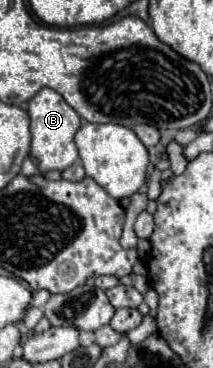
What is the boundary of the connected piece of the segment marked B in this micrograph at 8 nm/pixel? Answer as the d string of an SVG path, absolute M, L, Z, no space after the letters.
M43 88L29 100L29 116L31 116L31 160L39 168L39 172L49 170L65 170L73 162L77 162L77 146L73 142L75 132L81 128L81 116L51 88Z

